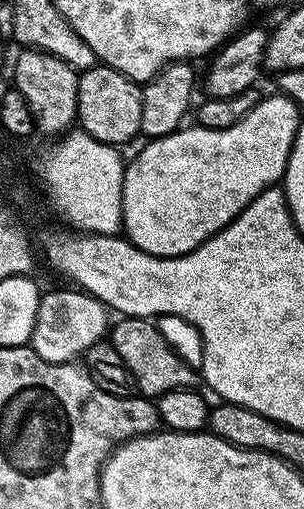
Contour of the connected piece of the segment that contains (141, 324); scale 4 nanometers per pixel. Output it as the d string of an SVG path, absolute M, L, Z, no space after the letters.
M128 316L119 321L115 328L113 325L109 329L108 339L116 354L120 354L124 366L128 366L133 387L143 397L157 398L177 388L194 388L199 383L200 376L195 365L193 368L188 361L181 360L174 353L173 346L162 337L162 332L154 325L157 323L153 319Z

